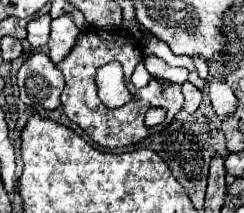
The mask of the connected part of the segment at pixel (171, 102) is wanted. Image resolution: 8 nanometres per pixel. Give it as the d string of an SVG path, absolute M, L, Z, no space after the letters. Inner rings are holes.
M89 30L83 32L75 44L75 48L69 52L69 56L57 64L57 68L63 72L65 78L65 88L61 94L61 102L63 102L63 110L69 116L69 120L73 120L75 124L79 124L95 144L103 146L103 148L119 148L119 146L129 146L129 144L139 144L143 142L147 136L155 134L157 130L161 130L163 126L167 126L175 114L181 110L183 106L183 94L181 94L181 86L177 84L169 84L163 88L163 84L153 78L145 88L135 88L131 84L131 74L139 62L141 50L135 44L129 44L123 36L117 34L117 30ZM109 62L121 62L123 70L125 70L125 82L129 86L129 92L133 96L133 100L121 108L107 108L101 104L101 100L97 98L97 86L95 86L95 72L99 66L109 64ZM149 108L163 108L167 110L167 118L161 126L157 128L147 128L145 126L145 114Z

